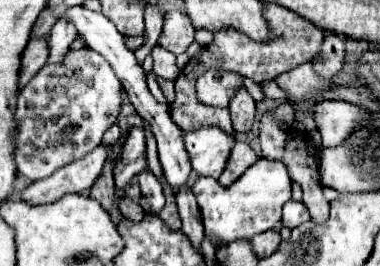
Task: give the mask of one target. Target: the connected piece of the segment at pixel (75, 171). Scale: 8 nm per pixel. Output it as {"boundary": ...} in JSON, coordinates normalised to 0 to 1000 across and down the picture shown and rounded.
{"boundary":[[[266,541],[245,571],[218,586],[208,609],[187,609],[150,639],[150,654],[76,692],[50,744],[76,767],[124,767],[155,752],[166,729],[234,714],[245,684],[261,669],[282,586],[287,564],[276,564],[276,549]]]}

